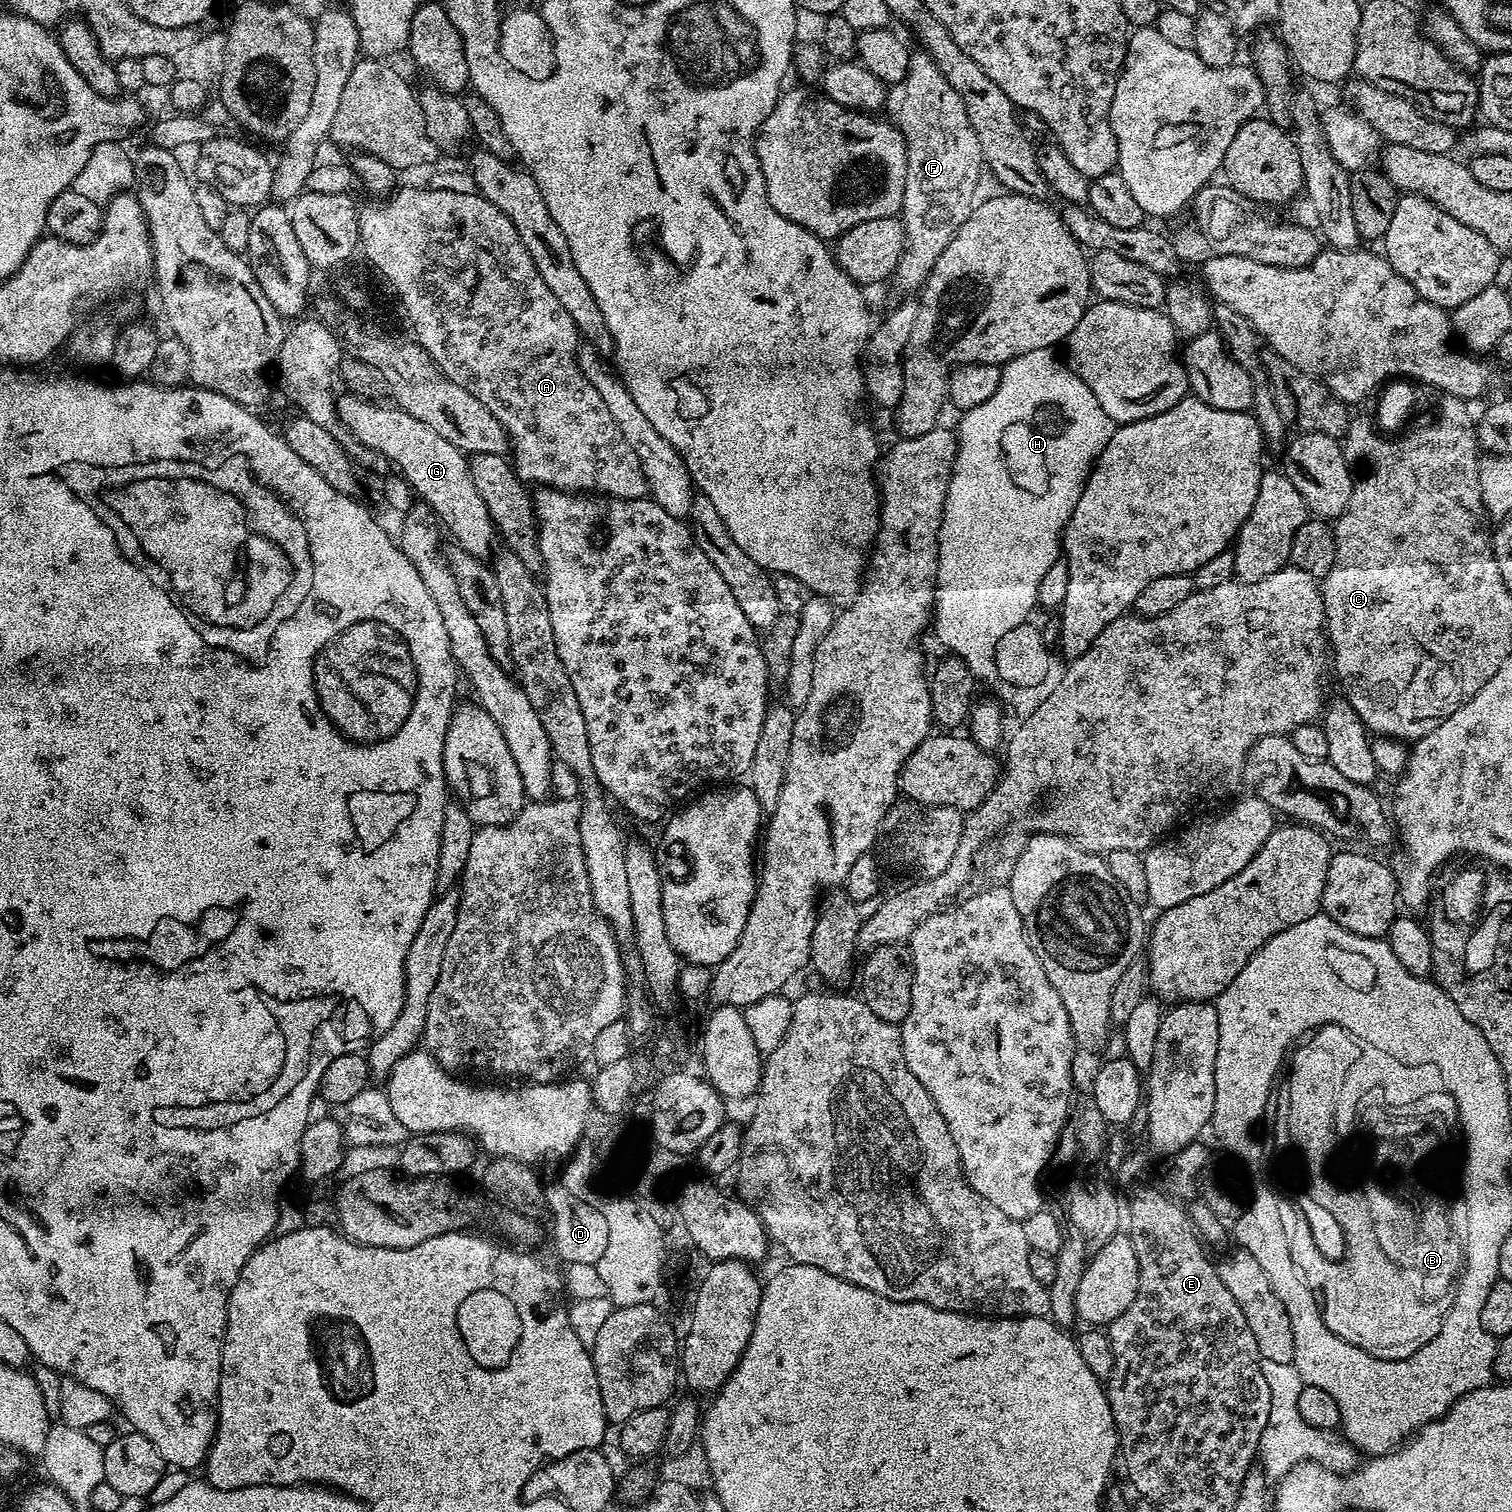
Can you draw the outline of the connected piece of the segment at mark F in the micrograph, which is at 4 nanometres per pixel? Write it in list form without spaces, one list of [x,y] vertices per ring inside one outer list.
[[[913,51],[908,57],[908,73],[902,85],[904,93],[900,96],[900,120],[898,127],[904,135],[904,145],[908,151],[908,169],[906,170],[906,190],[902,223],[904,225],[904,253],[894,273],[894,281],[900,288],[923,289],[928,275],[934,270],[934,262],[938,262],[938,254],[950,246],[950,238],[958,234],[958,230],[970,218],[973,208],[978,203],[976,191],[980,188],[980,168],[985,167],[982,158],[982,146],[978,146],[978,134],[974,134],[974,126],[970,126],[970,118],[966,118],[966,106],[946,82],[942,70],[928,56],[927,51]]]

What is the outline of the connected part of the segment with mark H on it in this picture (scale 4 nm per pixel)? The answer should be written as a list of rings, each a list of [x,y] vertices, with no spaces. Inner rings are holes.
[[[1050,348],[1042,350],[1030,350],[1030,354],[1015,356],[1000,370],[998,390],[982,406],[974,406],[974,410],[963,413],[959,418],[960,428],[956,432],[956,461],[952,467],[950,486],[944,503],[944,521],[940,524],[940,550],[936,566],[936,578],[934,581],[934,624],[936,620],[936,636],[945,644],[947,651],[958,659],[967,662],[974,660],[995,661],[996,647],[1002,638],[1014,626],[1025,623],[1037,607],[1036,595],[1038,584],[1046,575],[1046,570],[1054,565],[1056,559],[1062,556],[1062,537],[1068,527],[1068,519],[1074,514],[1074,506],[1078,506],[1078,498],[1082,498],[1084,484],[1088,475],[1092,473],[1092,467],[1096,465],[1096,459],[1102,454],[1106,442],[1110,442],[1114,425],[1110,414],[1098,406],[1098,398],[1078,378],[1075,372],[1063,359],[1056,357],[1057,353]]]

